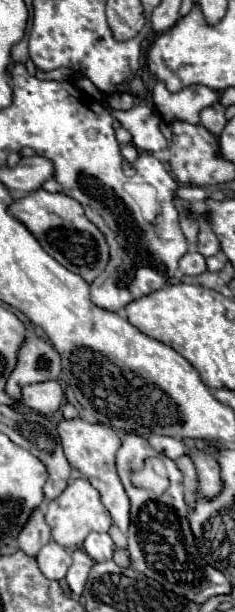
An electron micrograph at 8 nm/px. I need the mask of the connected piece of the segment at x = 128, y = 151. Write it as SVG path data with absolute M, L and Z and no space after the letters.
M125 144L125 146L121 148L121 154L123 154L123 158L125 158L125 172L131 174L131 172L133 172L131 162L137 158L137 150L135 150L135 146L133 146L133 144Z

